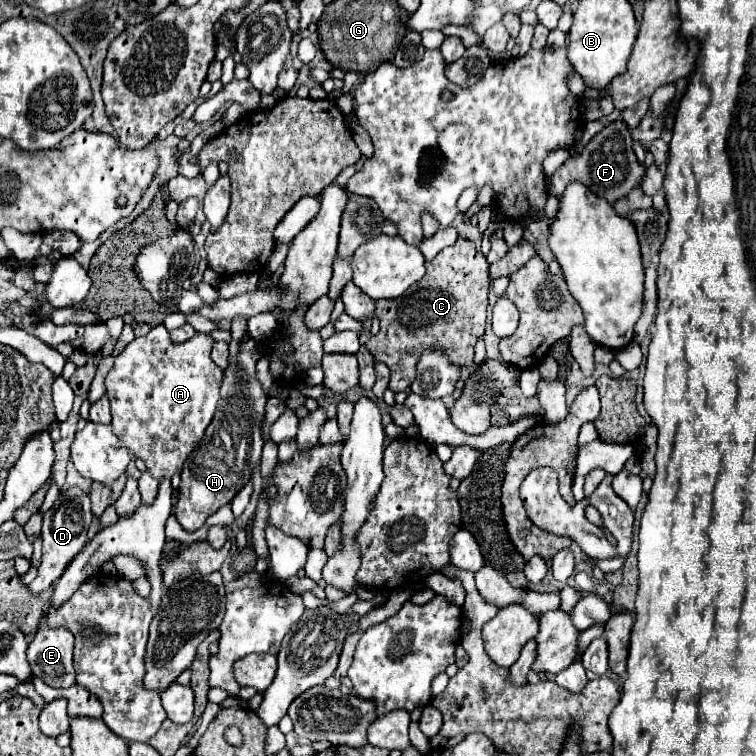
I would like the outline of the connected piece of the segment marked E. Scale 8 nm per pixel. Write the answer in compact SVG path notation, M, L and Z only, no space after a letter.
M40 629L34 641L28 645L28 663L32 667L32 675L56 689L74 685L72 649L74 635L68 629Z

